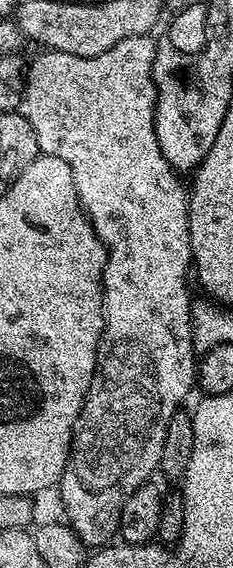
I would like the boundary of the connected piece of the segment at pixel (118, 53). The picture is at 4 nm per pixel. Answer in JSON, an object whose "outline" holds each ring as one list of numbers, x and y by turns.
{"outline":[[146,35,144,37,132,37,131,39,123,39,119,43,115,43,115,47,111,47,111,51,103,51,103,55,95,55,94,57,80,57,79,55,67,55,66,53,54,53,52,51,41,51,41,54,27,65,27,76,23,86,23,112,25,118,31,123,31,127,35,127,35,139,37,140,37,148,42,154,58,157,63,159,63,163,67,163,67,167,71,167,71,175,75,183,75,191,81,200,81,210,83,210,89,221,93,225,93,229,99,235,99,239,105,244,107,256,105,258,105,274,101,280,101,286,105,288,105,330,101,336,101,342,97,345,97,372,93,374,93,382,89,385,89,390,85,396,85,402,81,408,81,415,77,419,77,425,73,429,73,442,69,448,69,458,65,464,65,474,61,476,59,482,59,490,61,489,61,501,65,504,65,517,70,529,77,532,81,542,86,547,104,547,114,540,115,534,118,532,121,524,121,504,133,494,140,487,144,481,150,480,154,476,153,473,157,469,157,464,161,461,161,452,165,449,165,440,169,437,169,424,173,421,173,416,177,413,177,408,185,401,185,396,188,395,192,389,195,389,195,378,197,375,197,361,195,360,195,353,193,357,193,345,195,346,195,325,191,320,191,305,189,309,189,285,185,282,185,276,190,276,191,262,193,259,193,252,191,251,191,243,189,242,189,195,187,192,187,185,185,185,182,178,179,176,176,169,171,167,171,163,167,163,167,159,163,159,163,151,159,151,159,139,155,135,155,111,157,110,157,84,153,78,153,60,157,54,157,41,152,36]]}

